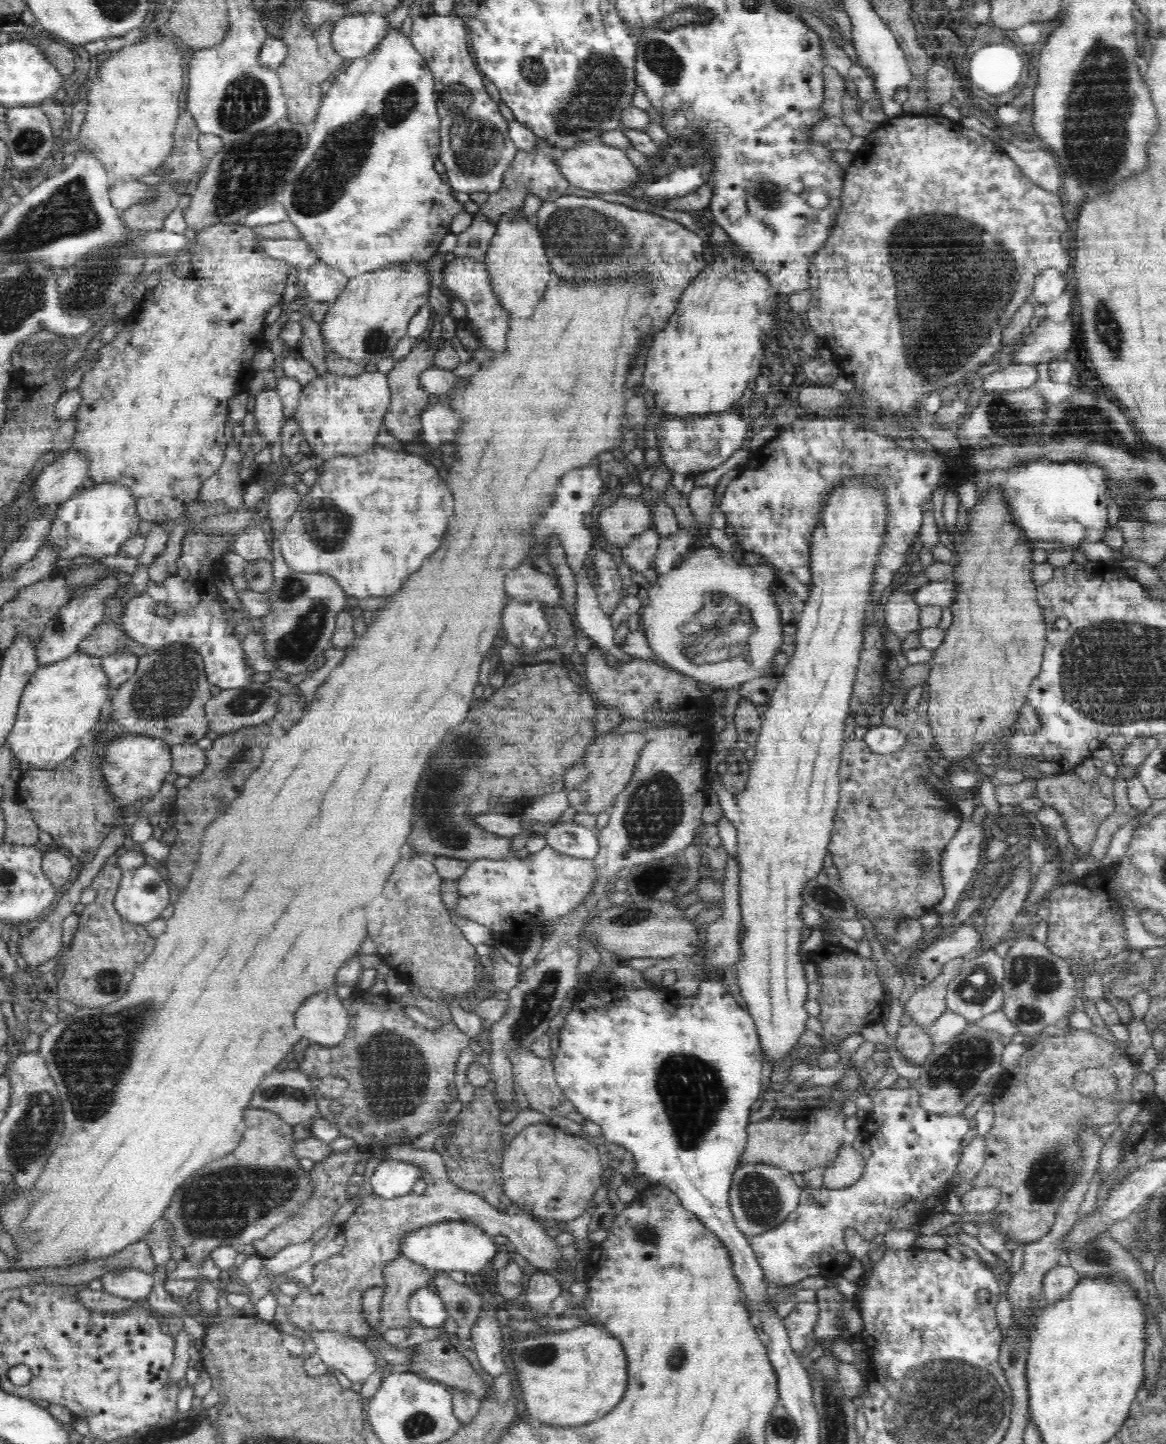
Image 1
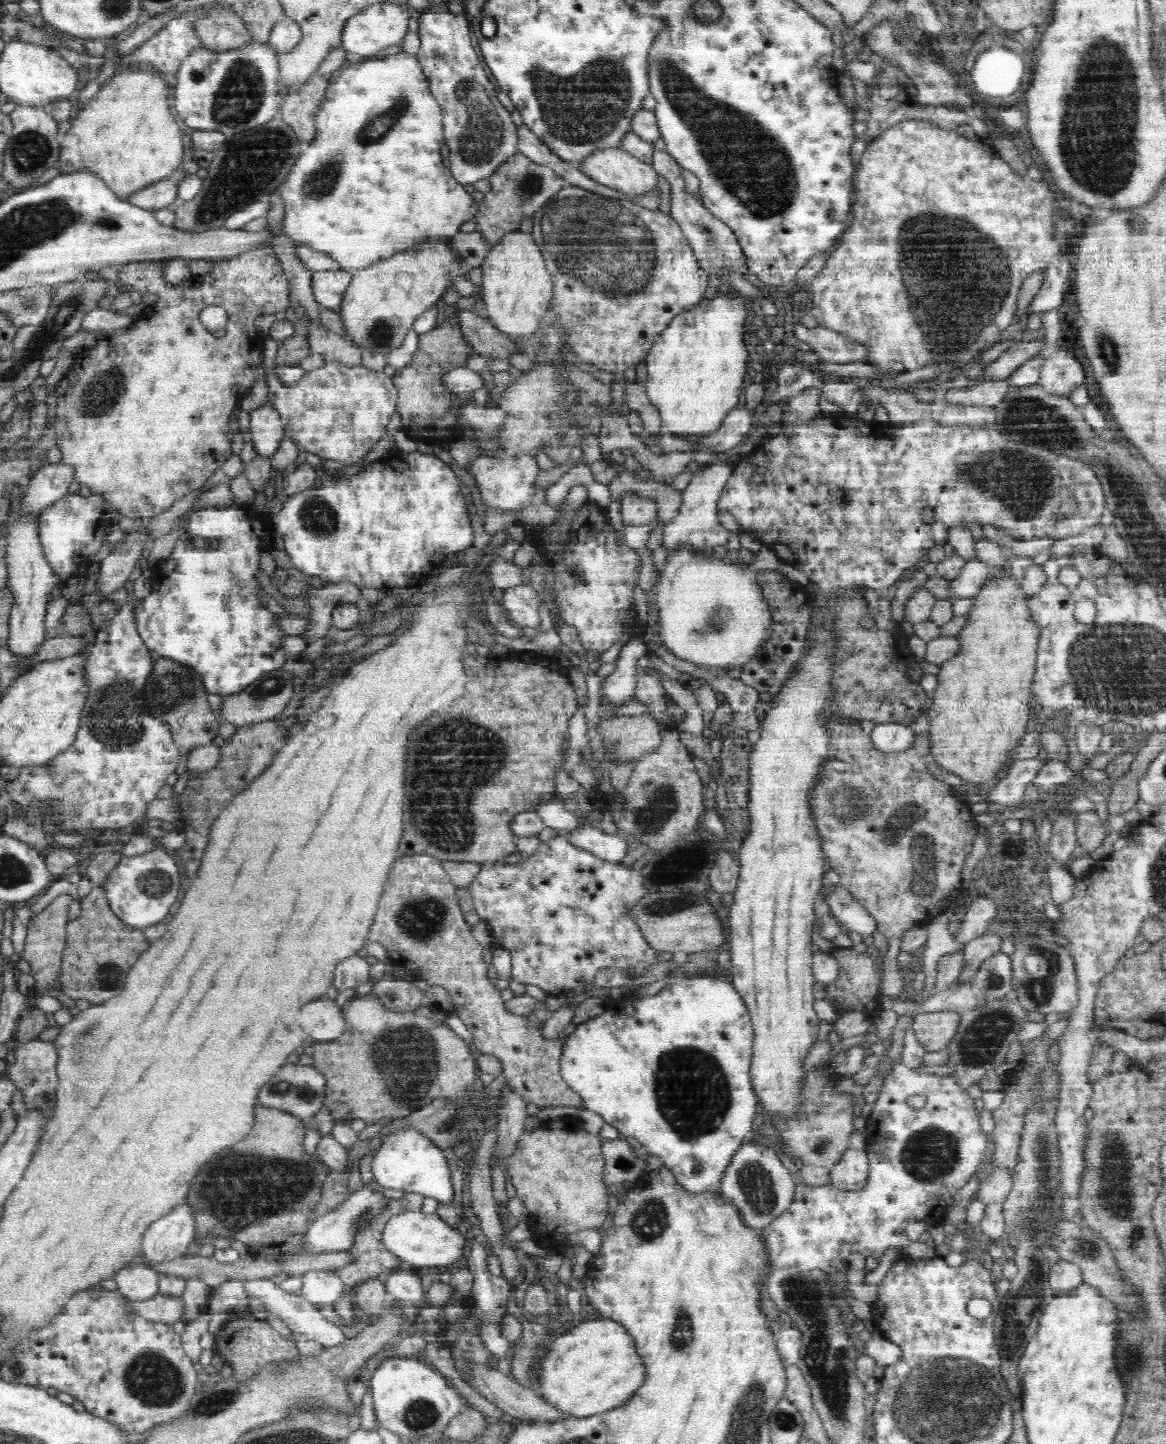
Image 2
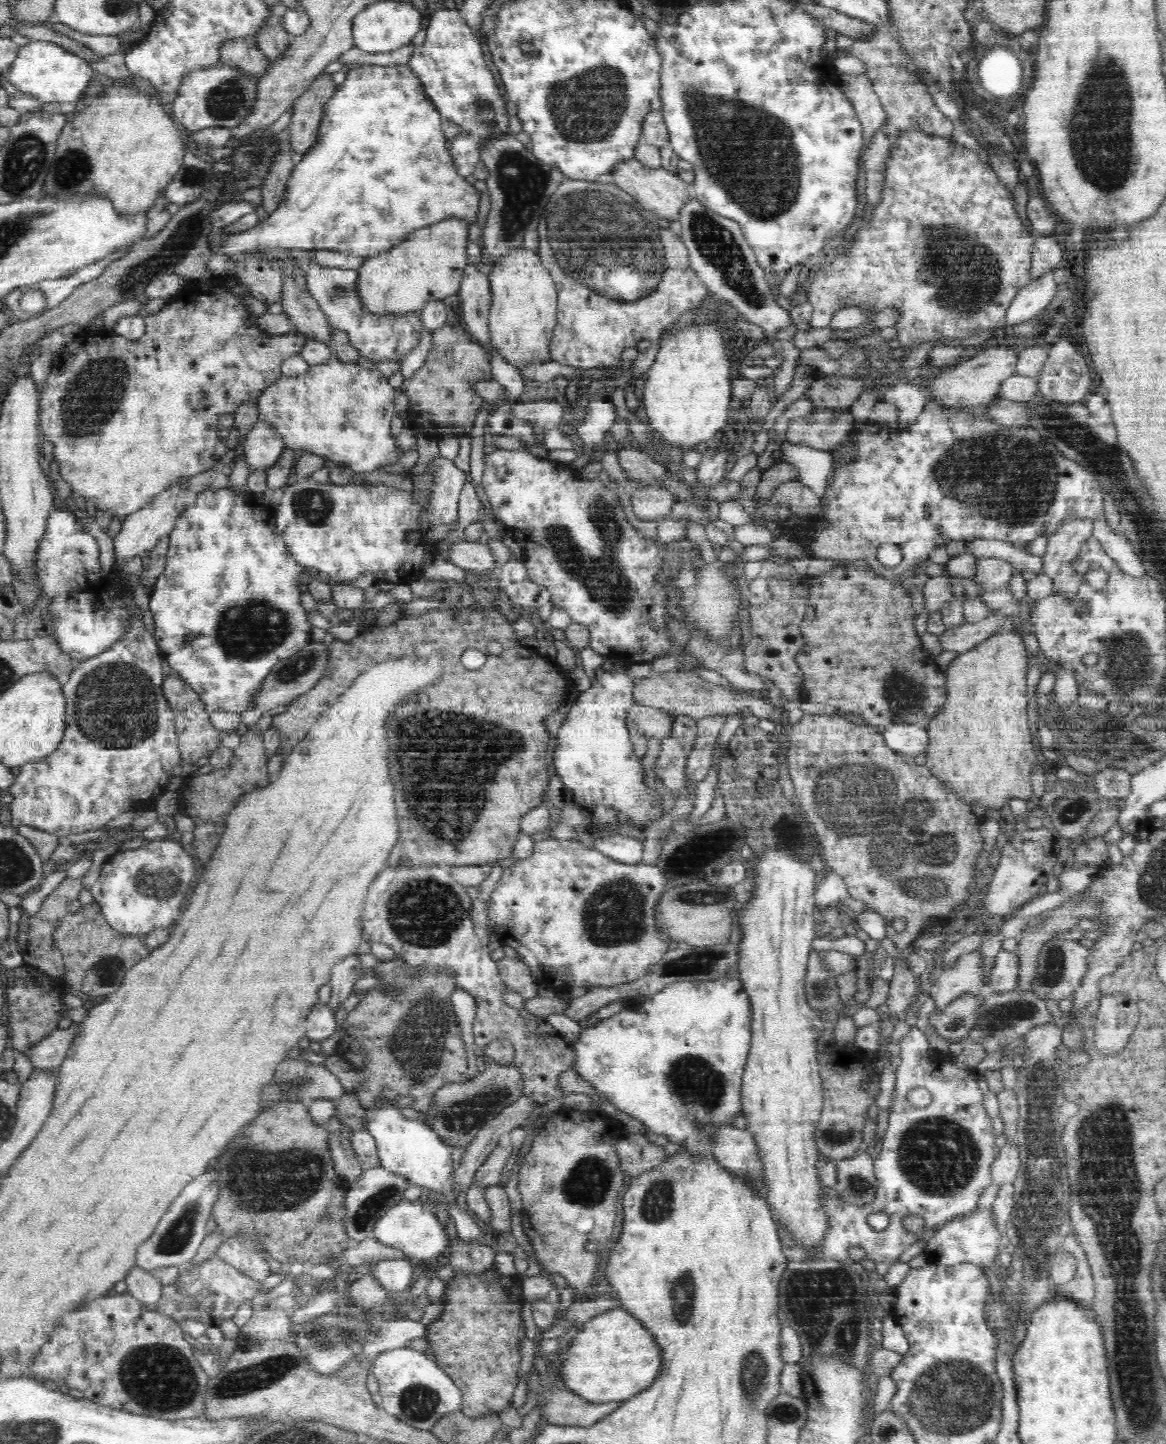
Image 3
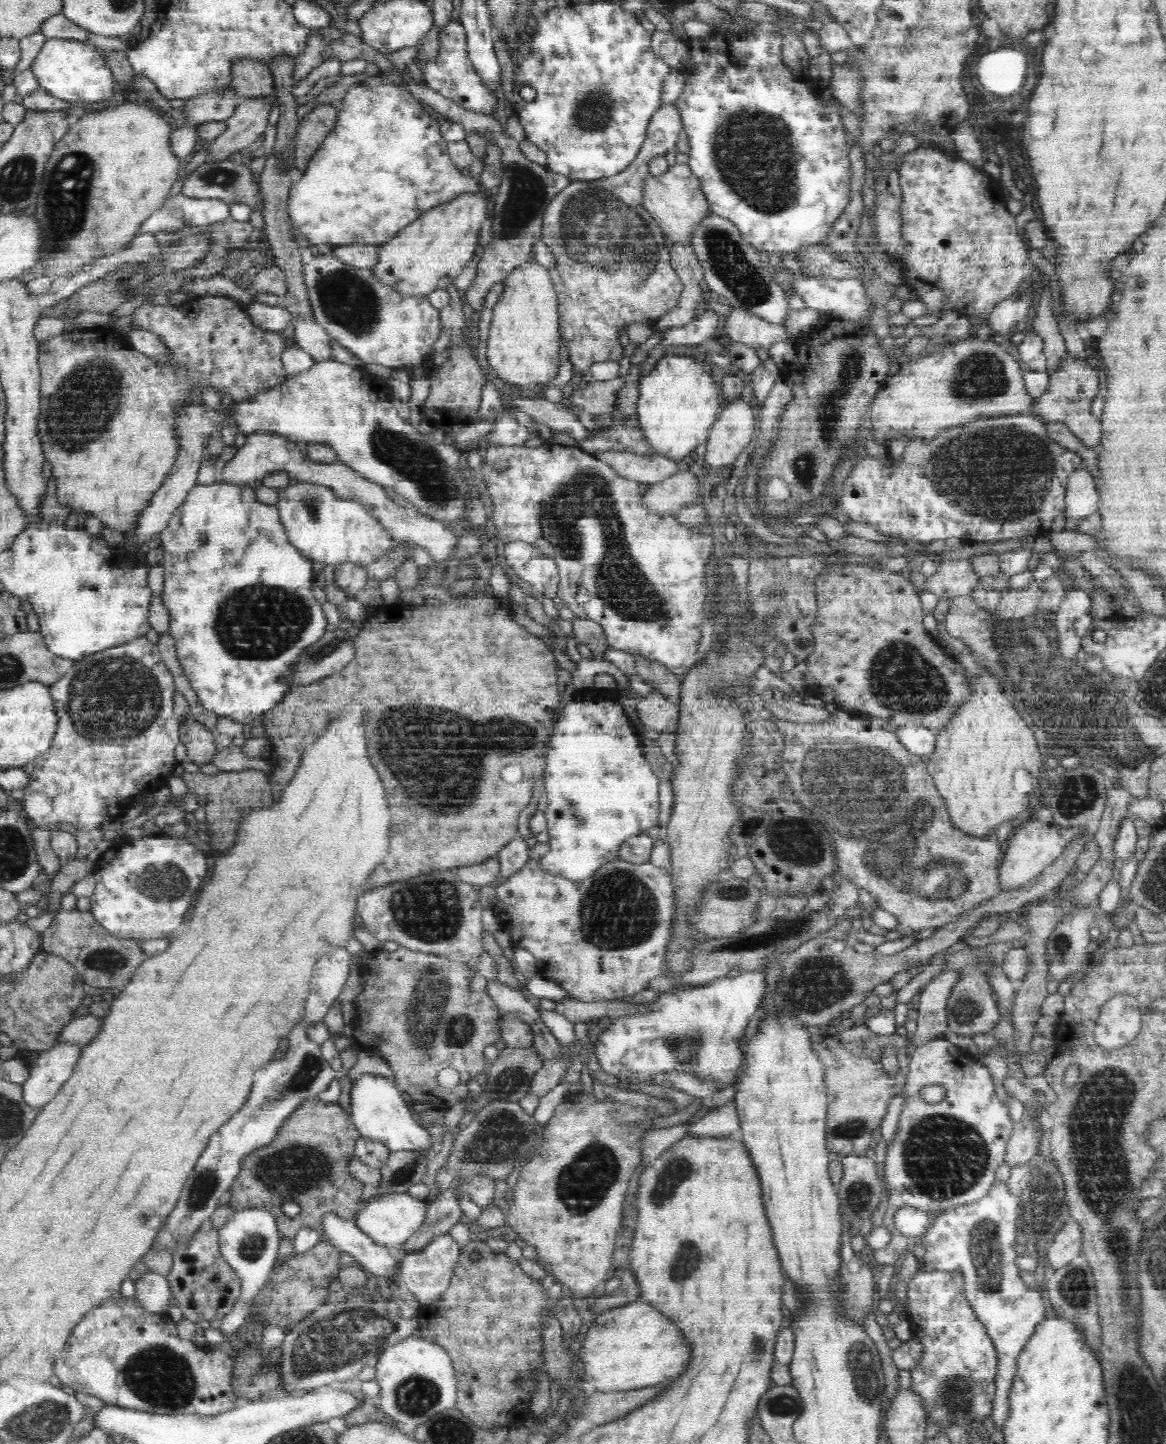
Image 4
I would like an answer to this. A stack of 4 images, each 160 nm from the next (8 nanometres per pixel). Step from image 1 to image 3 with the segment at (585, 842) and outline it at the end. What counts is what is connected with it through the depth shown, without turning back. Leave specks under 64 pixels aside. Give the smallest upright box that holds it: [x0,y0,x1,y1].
[593,835,642,863]

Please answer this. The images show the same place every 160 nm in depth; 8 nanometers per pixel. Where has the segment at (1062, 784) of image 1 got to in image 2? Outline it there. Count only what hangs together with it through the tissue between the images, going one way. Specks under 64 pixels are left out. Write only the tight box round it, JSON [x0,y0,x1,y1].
[1075,810,1107,854]

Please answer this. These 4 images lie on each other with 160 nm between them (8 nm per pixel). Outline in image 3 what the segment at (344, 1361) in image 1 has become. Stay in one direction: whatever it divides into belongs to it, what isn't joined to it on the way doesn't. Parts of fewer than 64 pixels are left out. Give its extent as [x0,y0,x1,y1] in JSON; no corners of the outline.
[154,1253,264,1326]

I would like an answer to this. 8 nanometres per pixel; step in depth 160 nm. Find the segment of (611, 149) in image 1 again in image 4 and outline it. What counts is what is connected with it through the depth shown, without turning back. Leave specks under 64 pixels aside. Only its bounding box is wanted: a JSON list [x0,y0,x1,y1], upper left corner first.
[643,163,712,243]

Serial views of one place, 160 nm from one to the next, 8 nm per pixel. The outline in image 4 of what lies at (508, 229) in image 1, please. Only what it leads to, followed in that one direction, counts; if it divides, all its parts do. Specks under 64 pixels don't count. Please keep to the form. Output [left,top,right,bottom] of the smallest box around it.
[487,264,560,388]

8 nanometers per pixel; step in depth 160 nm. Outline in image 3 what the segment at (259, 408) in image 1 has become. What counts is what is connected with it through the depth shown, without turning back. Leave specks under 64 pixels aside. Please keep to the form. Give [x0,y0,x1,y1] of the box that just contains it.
[242,418,287,471]

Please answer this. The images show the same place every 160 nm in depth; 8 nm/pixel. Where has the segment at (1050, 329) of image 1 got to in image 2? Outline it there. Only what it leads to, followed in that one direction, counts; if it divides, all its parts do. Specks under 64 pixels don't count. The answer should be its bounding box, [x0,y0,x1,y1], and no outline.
[986,339,1046,381]

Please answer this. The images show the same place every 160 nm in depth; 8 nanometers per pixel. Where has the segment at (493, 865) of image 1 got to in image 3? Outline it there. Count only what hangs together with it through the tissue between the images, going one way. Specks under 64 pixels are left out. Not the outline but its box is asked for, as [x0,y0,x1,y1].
[487,837,670,991]

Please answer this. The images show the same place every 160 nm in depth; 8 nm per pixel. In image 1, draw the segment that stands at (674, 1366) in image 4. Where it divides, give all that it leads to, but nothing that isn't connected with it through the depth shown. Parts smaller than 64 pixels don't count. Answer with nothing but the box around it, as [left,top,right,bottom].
[505,1325,628,1426]

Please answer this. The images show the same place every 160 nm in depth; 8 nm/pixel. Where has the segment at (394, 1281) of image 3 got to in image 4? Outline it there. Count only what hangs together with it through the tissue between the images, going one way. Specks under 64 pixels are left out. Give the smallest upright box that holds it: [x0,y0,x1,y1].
[322,1212,400,1281]

